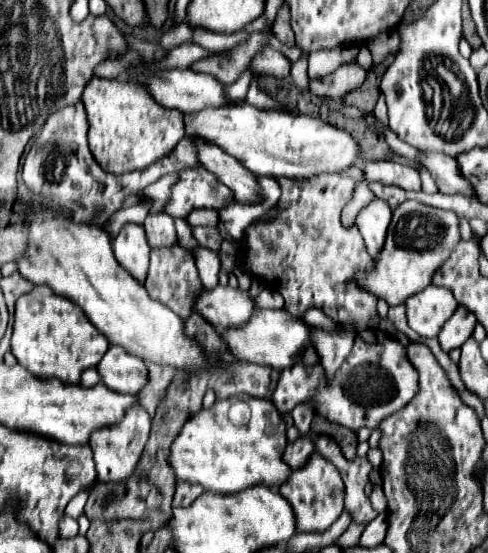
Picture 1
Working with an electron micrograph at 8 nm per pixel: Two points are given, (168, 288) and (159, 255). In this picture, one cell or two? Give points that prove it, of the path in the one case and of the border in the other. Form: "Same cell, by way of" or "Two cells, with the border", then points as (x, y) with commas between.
Same cell, by way of (163, 281), (165, 263)

